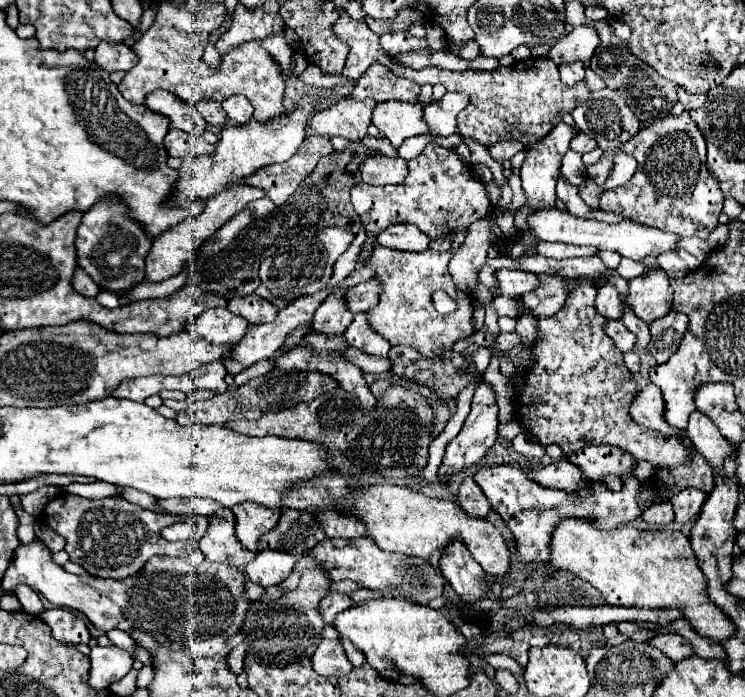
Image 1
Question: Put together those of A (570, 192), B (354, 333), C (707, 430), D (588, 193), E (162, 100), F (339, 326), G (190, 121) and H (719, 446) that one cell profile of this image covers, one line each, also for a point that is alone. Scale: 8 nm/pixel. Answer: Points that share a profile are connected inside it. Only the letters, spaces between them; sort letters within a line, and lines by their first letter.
A
B
C H
D
E G
F

